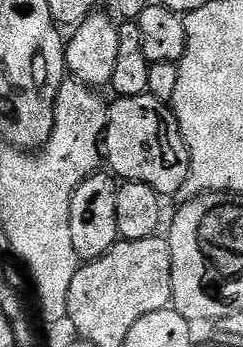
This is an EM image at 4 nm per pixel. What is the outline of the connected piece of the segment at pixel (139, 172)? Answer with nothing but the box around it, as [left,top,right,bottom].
[101,94,189,198]

